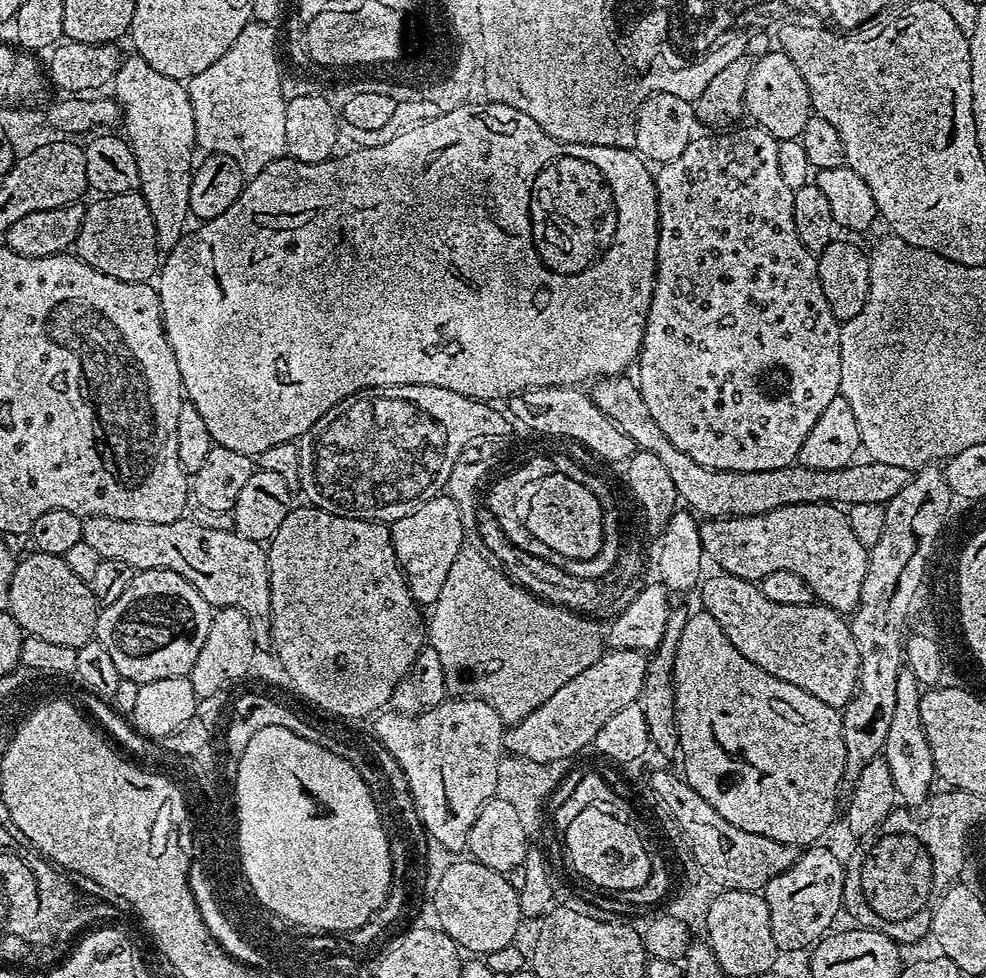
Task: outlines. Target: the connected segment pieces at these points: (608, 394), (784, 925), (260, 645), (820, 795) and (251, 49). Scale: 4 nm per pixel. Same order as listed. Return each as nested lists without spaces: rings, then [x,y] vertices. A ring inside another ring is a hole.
[[[631,375],[601,376],[595,381],[594,387],[596,389],[591,389],[590,395],[593,402],[598,406],[598,410],[602,410],[602,414],[606,414],[606,418],[613,420],[618,426],[618,430],[622,430],[632,439],[632,443],[637,449],[649,451],[655,457],[662,458],[662,463],[667,469],[667,473],[670,474],[671,481],[674,482],[679,499],[684,504],[685,502],[688,503],[689,505],[685,505],[693,513],[704,518],[731,518],[766,514],[770,510],[778,510],[782,506],[790,506],[791,504],[827,502],[847,506],[858,502],[874,502],[885,505],[890,498],[894,498],[894,494],[898,494],[898,490],[902,490],[902,486],[906,486],[910,475],[909,469],[902,466],[888,466],[886,462],[874,462],[873,460],[863,462],[864,464],[853,462],[836,470],[812,470],[797,463],[786,468],[771,468],[757,472],[727,472],[721,468],[707,468],[694,462],[694,458],[690,458],[690,454],[682,454],[682,450],[678,450],[678,446],[674,446],[674,442],[670,442],[670,438],[666,438],[666,434],[662,434],[662,430],[658,430],[658,422],[654,422],[654,417],[650,415],[650,410],[646,407],[646,401],[642,399],[640,387],[636,385],[636,381]]]
[[[812,846],[801,851],[799,858],[778,878],[774,878],[763,888],[762,895],[766,906],[770,910],[770,934],[774,934],[774,942],[781,953],[800,952],[811,949],[829,935],[836,915],[841,915],[844,903],[844,869],[845,865],[834,853],[824,846]]]
[[[105,516],[83,517],[82,540],[94,549],[102,560],[126,562],[136,572],[146,570],[174,570],[174,574],[182,574],[202,598],[211,604],[213,609],[237,608],[250,618],[250,630],[254,634],[257,649],[267,649],[272,642],[272,615],[270,614],[270,574],[268,573],[268,553],[265,545],[259,540],[242,538],[234,530],[218,530],[199,519],[181,518],[174,522],[130,522],[115,520]]]
[[[703,610],[689,615],[686,626],[682,630],[682,638],[678,638],[678,652],[674,658],[674,706],[676,707],[676,733],[680,739],[679,755],[684,755],[682,775],[692,789],[730,826],[738,826],[738,830],[746,830],[750,834],[762,834],[762,838],[774,838],[774,842],[786,842],[797,846],[812,846],[828,832],[832,819],[836,816],[836,796],[840,792],[840,779],[844,773],[846,762],[846,746],[842,742],[842,718],[835,708],[826,706],[814,694],[806,694],[806,690],[798,690],[790,682],[782,682],[782,678],[774,678],[774,674],[766,674],[754,662],[750,662],[726,638],[722,626],[714,622],[714,618]]]
[[[249,21],[233,45],[218,58],[217,62],[186,82],[194,111],[197,147],[203,149],[205,153],[222,153],[233,158],[248,178],[259,174],[270,162],[281,159],[287,151],[285,146],[287,101],[280,92],[282,67],[275,50],[276,30],[271,24]]]

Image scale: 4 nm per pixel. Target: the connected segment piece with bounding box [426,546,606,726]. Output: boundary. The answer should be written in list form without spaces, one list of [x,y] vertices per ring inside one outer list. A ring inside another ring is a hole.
[[[468,546],[460,551],[458,558],[454,558],[454,566],[450,566],[446,582],[442,582],[442,594],[438,594],[436,603],[431,605],[432,617],[426,620],[426,640],[434,650],[438,650],[449,693],[485,700],[494,706],[505,725],[511,726],[526,718],[526,714],[538,710],[538,706],[542,706],[554,690],[566,686],[574,674],[582,674],[582,670],[586,670],[586,666],[593,664],[602,654],[606,640],[597,621],[541,602],[512,583],[485,556]]]

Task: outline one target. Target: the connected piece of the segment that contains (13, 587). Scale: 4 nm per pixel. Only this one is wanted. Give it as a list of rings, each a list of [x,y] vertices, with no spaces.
[[[29,551],[25,560],[17,563],[10,582],[7,611],[29,636],[46,638],[62,646],[80,648],[96,635],[98,605],[82,578],[77,578],[66,566],[64,557]]]

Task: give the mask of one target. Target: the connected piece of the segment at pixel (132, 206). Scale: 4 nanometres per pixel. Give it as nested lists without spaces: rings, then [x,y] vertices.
[[[139,191],[100,196],[92,205],[89,203],[84,210],[82,230],[78,230],[74,252],[94,266],[94,270],[110,274],[110,278],[122,278],[122,282],[135,284],[151,281],[158,272],[156,231],[154,218],[150,218],[150,206],[146,206]]]

